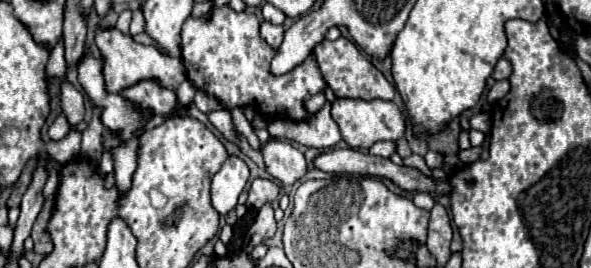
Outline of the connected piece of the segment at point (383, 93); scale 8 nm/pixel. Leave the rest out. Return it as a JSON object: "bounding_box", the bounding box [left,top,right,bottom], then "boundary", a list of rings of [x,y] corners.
{"bounding_box":[313,38,395,100],"boundary":[[[337,38],[337,40],[323,40],[313,48],[317,56],[319,70],[333,90],[337,98],[381,98],[381,100],[393,100],[395,98],[395,88],[393,84],[365,58],[365,54],[347,38]]]}

